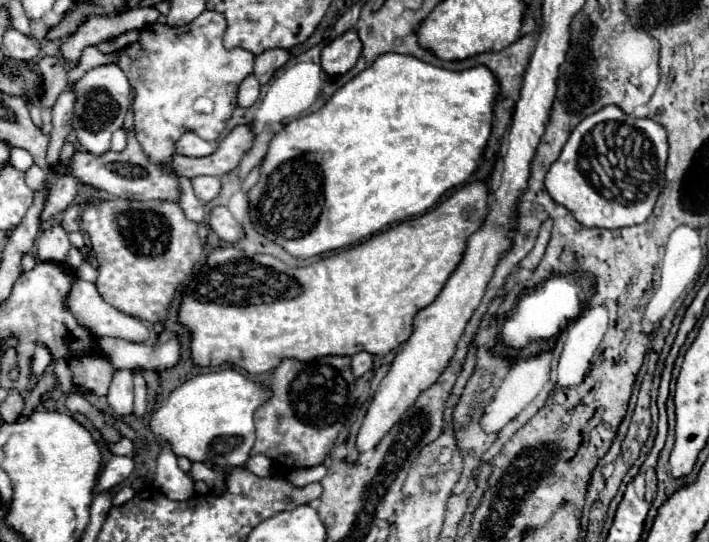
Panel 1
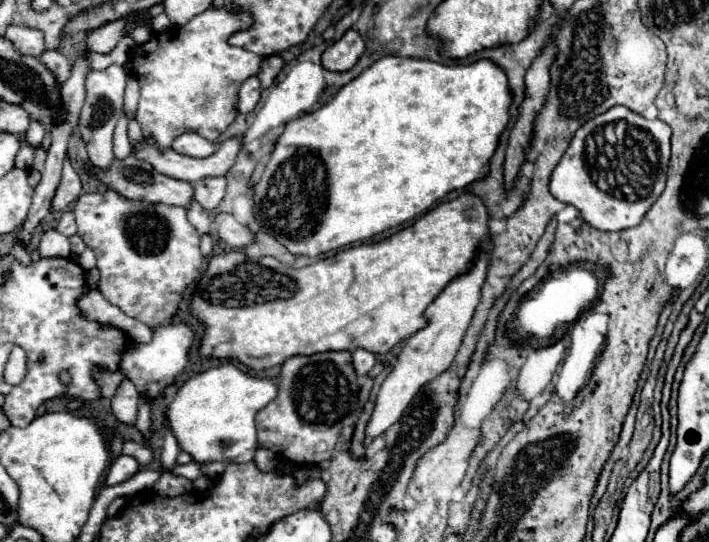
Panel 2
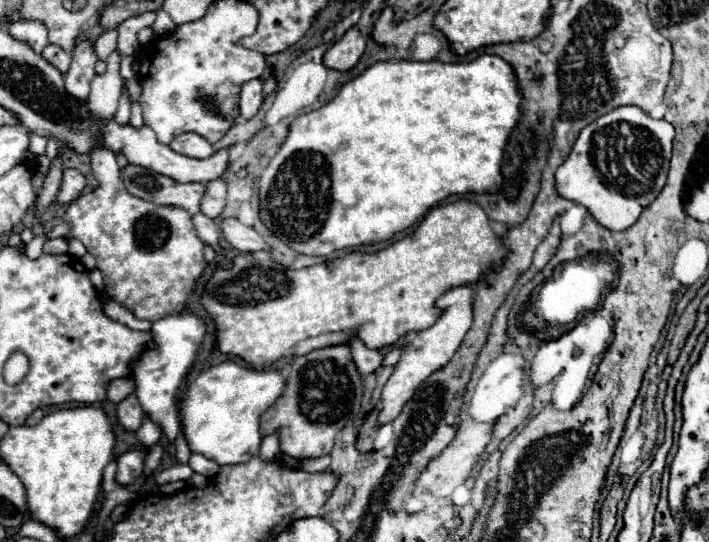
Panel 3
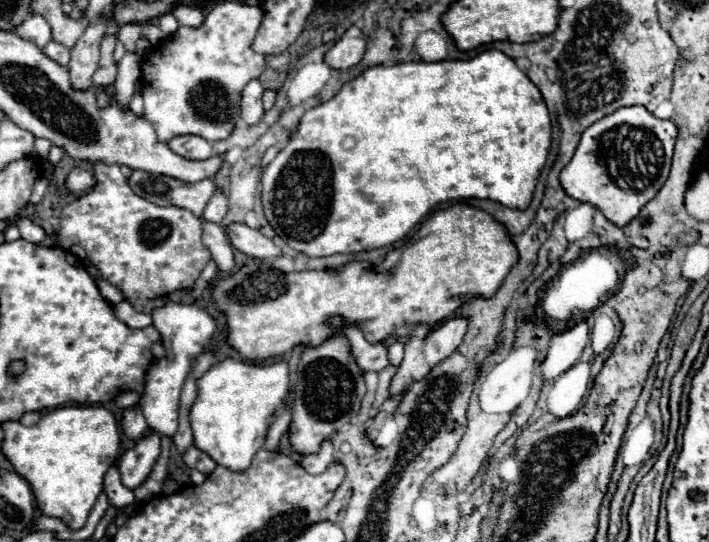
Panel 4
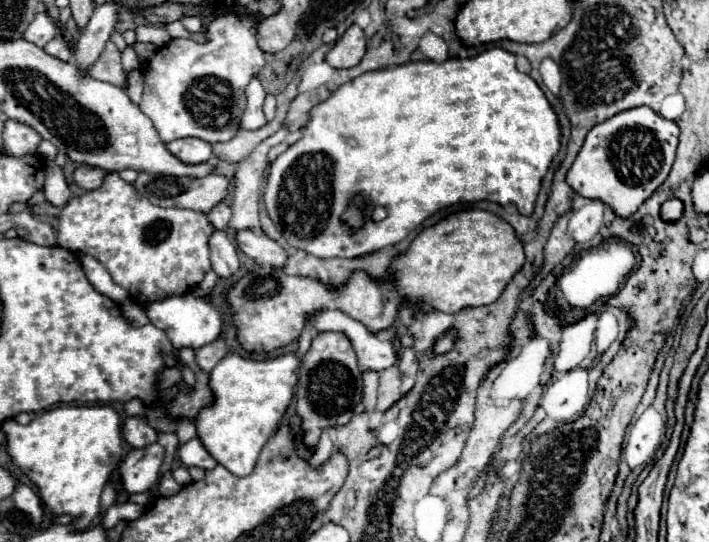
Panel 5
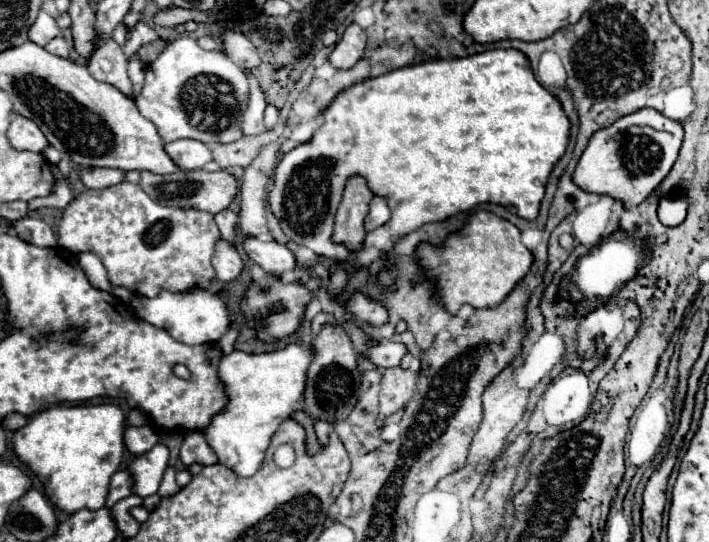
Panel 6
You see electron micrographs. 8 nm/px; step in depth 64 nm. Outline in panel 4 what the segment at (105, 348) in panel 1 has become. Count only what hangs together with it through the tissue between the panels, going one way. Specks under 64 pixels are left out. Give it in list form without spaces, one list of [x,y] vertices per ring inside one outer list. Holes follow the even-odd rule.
[[[168,302],[164,308],[152,312],[154,328],[162,336],[162,346],[166,350],[164,358],[156,358],[156,364],[148,368],[148,380],[144,380],[144,394],[140,398],[140,408],[148,420],[148,426],[162,436],[174,436],[178,428],[178,398],[182,384],[190,372],[192,362],[204,350],[206,342],[214,334],[214,320],[202,308],[194,304],[174,304]]]

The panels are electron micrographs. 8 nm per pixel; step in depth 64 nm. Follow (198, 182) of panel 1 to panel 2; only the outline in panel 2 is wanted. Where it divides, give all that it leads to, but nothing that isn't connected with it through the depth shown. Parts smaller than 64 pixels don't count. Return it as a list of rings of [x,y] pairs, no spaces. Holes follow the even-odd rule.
[[[204,178],[204,180],[198,180],[194,188],[196,188],[196,196],[194,196],[196,202],[204,206],[206,210],[214,210],[224,198],[226,180],[224,178]]]

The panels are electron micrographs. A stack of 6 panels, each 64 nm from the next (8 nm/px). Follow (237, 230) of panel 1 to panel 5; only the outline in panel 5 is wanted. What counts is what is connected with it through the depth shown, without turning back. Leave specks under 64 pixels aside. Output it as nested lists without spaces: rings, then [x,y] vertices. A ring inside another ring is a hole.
[[[240,230],[236,234],[238,248],[250,256],[256,264],[270,264],[270,266],[282,266],[286,262],[284,248],[268,238],[264,232],[252,232],[252,230]]]

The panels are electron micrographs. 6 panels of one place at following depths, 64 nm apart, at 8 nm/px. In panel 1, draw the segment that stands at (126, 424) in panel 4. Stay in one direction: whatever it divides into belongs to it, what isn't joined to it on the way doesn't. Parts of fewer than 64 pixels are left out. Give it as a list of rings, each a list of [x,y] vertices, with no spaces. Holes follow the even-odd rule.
[[[122,368],[116,370],[112,382],[110,382],[110,390],[108,390],[108,404],[114,410],[114,414],[124,416],[132,412],[132,374],[124,372]]]

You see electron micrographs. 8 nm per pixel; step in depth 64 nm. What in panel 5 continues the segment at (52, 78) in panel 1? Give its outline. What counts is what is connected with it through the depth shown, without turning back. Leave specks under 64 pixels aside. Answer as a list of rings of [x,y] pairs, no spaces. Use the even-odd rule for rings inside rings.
[[[62,38],[50,40],[50,42],[44,46],[44,50],[46,50],[50,56],[56,56],[56,58],[60,58],[60,60],[64,60],[64,62],[70,62],[70,60],[72,60],[72,52],[70,52],[68,44],[66,44]]]

